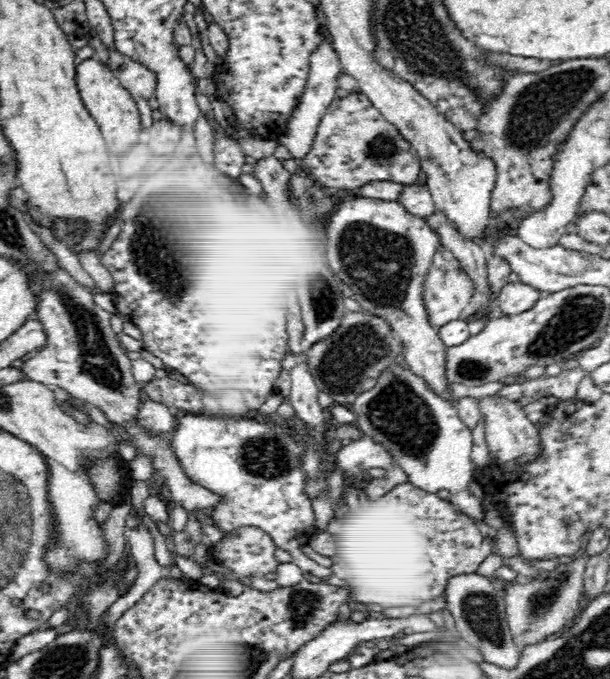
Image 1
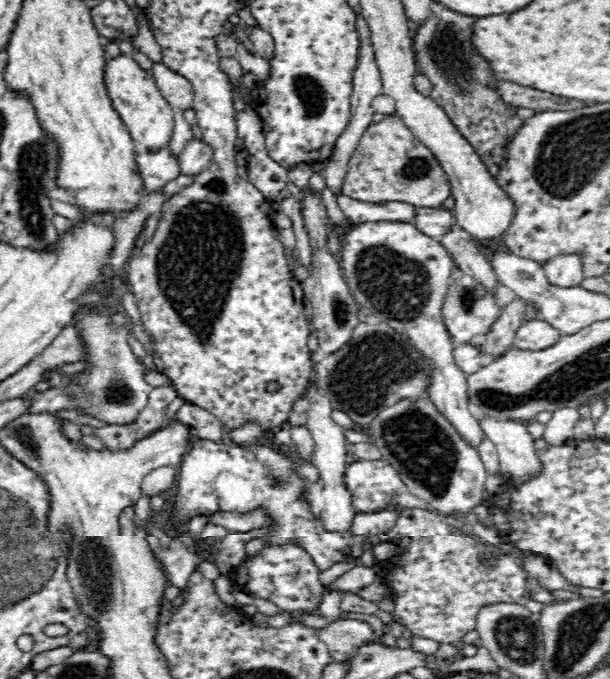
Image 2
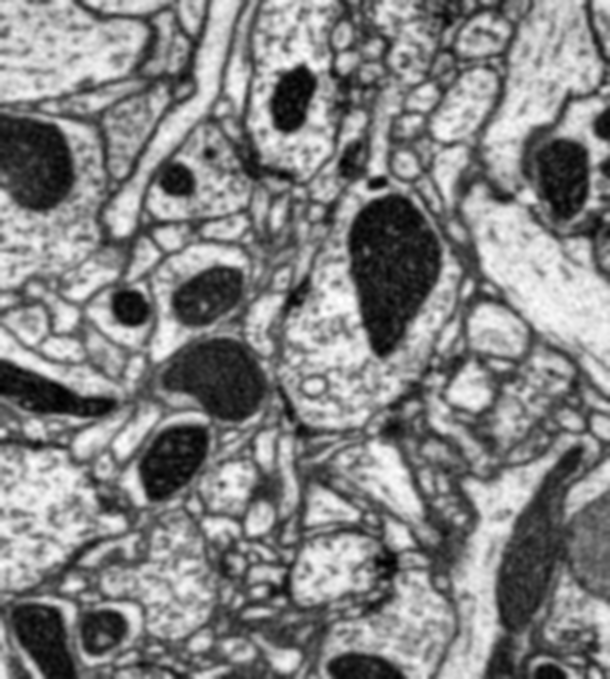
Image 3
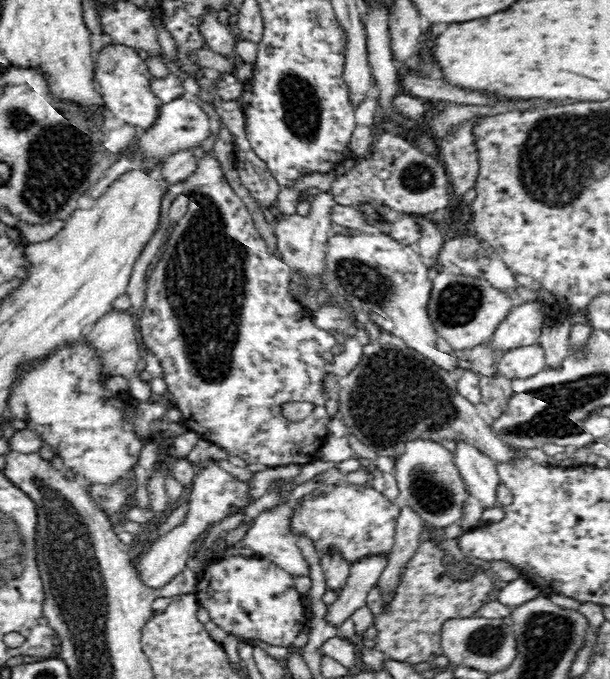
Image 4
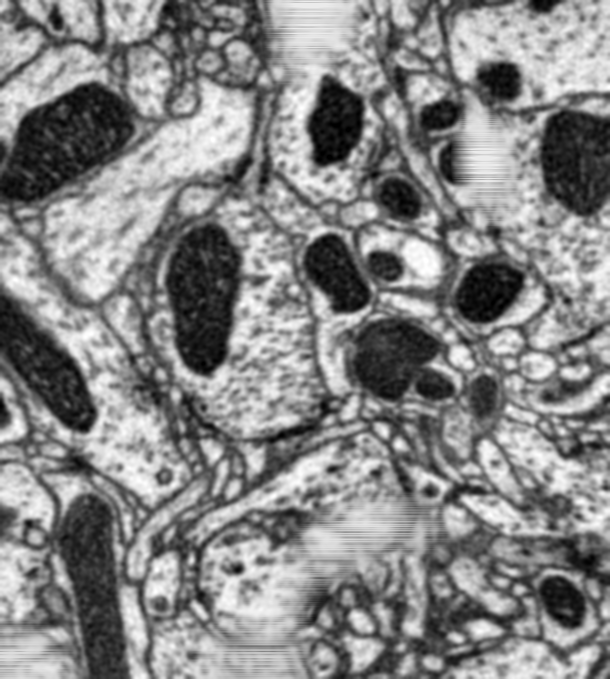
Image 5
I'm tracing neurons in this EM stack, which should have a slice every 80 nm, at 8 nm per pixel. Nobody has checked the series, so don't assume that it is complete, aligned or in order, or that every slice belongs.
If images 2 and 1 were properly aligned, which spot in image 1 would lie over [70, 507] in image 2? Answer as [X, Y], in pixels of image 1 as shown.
[58, 481]

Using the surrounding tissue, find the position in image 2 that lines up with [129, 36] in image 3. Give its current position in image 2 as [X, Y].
[478, 36]

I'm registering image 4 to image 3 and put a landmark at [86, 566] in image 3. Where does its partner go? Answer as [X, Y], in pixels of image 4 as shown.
[510, 578]

